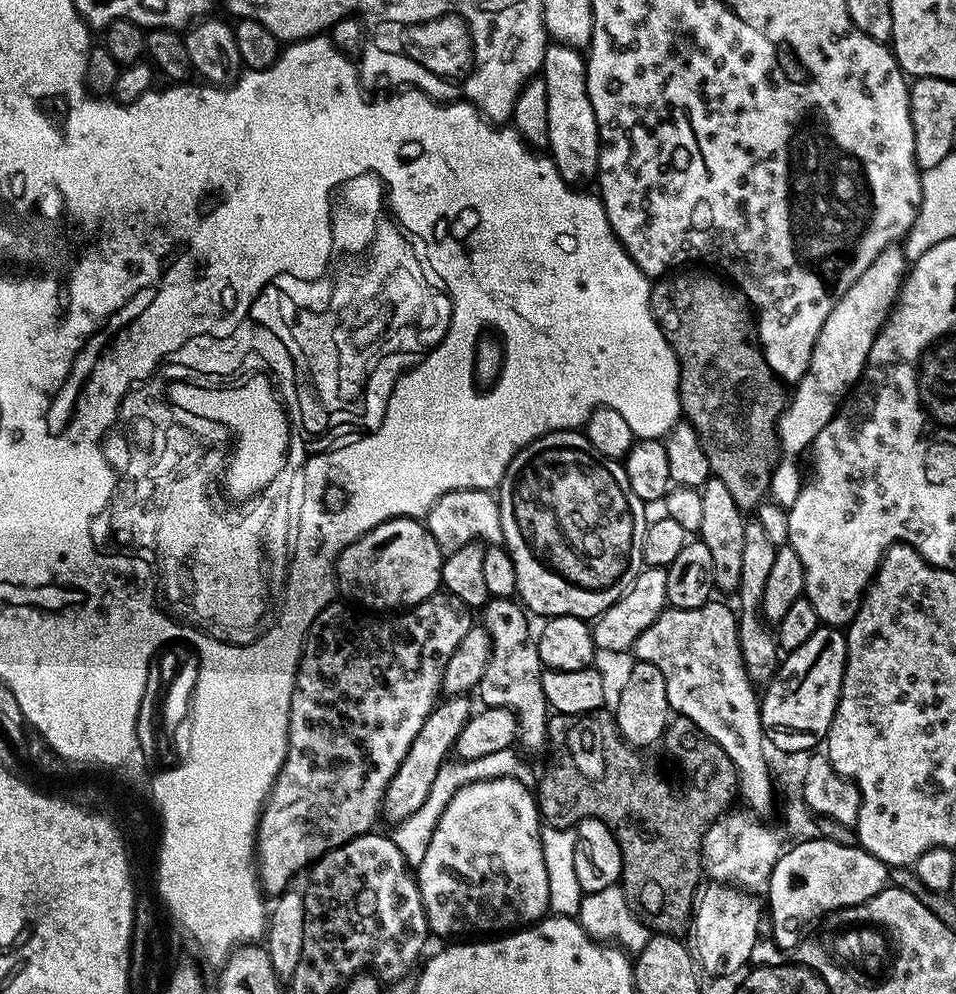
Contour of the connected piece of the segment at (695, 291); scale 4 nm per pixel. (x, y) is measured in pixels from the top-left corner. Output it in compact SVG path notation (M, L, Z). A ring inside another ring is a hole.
M688 270L665 275L652 286L652 317L658 322L666 342L672 344L680 367L683 419L694 426L701 444L712 444L712 440L768 440L768 444L772 444L776 424L786 407L786 388L770 370L763 352L753 343L754 312L748 299L739 288L719 275L684 271Z

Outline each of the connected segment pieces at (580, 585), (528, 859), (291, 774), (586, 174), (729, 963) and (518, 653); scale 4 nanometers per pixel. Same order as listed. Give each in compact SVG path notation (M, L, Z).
M583 431L551 432L518 450L504 471L498 499L503 547L514 562L514 574L518 574L516 596L533 617L576 616L591 621L614 606L645 567L642 538L649 526L644 520L645 501L630 490L623 463L598 454Z
M497 776L494 780L475 780L462 785L446 802L434 830L427 833L428 845L425 846L424 853L420 856L420 869L417 867L414 875L422 894L422 902L428 919L428 931L433 937L464 938L467 937L464 936L467 932L476 932L472 934L504 934L509 930L527 928L529 924L534 924L537 920L542 920L549 915L548 903L550 902L552 878L546 870L546 858L542 854L540 806L536 802L533 789L531 787L528 789L522 781L523 779L515 776Z
M441 590L430 598L417 604L415 608L397 611L395 614L365 614L344 602L333 602L320 611L318 618L309 626L308 635L304 637L304 649L300 655L300 665L296 671L294 694L290 698L290 726L288 727L288 749L282 762L282 770L278 770L278 778L272 787L268 801L260 809L260 820L256 823L256 870L260 877L260 887L269 897L275 898L281 892L289 891L292 879L303 873L305 869L316 863L321 856L330 850L350 842L354 838L364 836L377 827L384 806L386 786L390 786L390 778L398 774L398 766L402 766L402 758L406 758L406 750L418 738L418 730L422 730L422 722L432 713L442 696L444 682L444 664L450 662L450 654L458 650L458 642L466 638L468 631L473 628L473 609L462 602L462 598L449 596Z
M549 43L545 50L542 79L546 82L550 155L564 181L576 186L579 185L579 180L588 180L591 176L593 179L600 166L600 135L598 122L594 118L594 106L590 106L585 53L565 44Z
M716 881L705 883L697 895L692 919L692 948L699 967L705 969L709 977L734 973L751 959L760 938L758 924L760 916L762 920L762 906L749 896L749 893L740 893L735 885Z
M492 598L484 605L482 615L482 627L490 634L492 649L478 685L479 703L486 708L508 708L516 715L516 738L525 753L540 752L543 748L545 751L550 715L542 694L542 674L546 669L540 662L536 636L528 629L529 613L515 599Z

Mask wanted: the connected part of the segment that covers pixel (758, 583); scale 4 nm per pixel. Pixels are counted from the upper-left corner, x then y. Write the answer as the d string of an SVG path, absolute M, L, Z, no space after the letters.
M754 518L747 521L746 534L742 537L742 582L738 582L734 596L735 599L740 599L736 629L738 630L742 662L749 680L756 686L767 685L778 667L776 633L760 613L762 594L766 591L766 582L774 563L777 547L774 542L770 542L766 530L762 530L762 522L758 522Z

